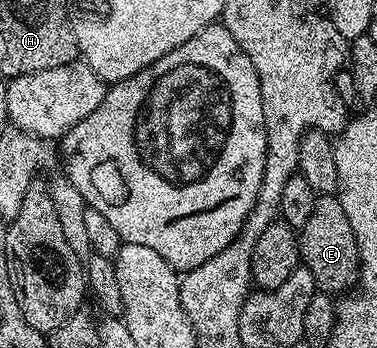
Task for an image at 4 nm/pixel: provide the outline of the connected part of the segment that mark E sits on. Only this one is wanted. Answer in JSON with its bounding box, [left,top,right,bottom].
[297,195,359,294]

